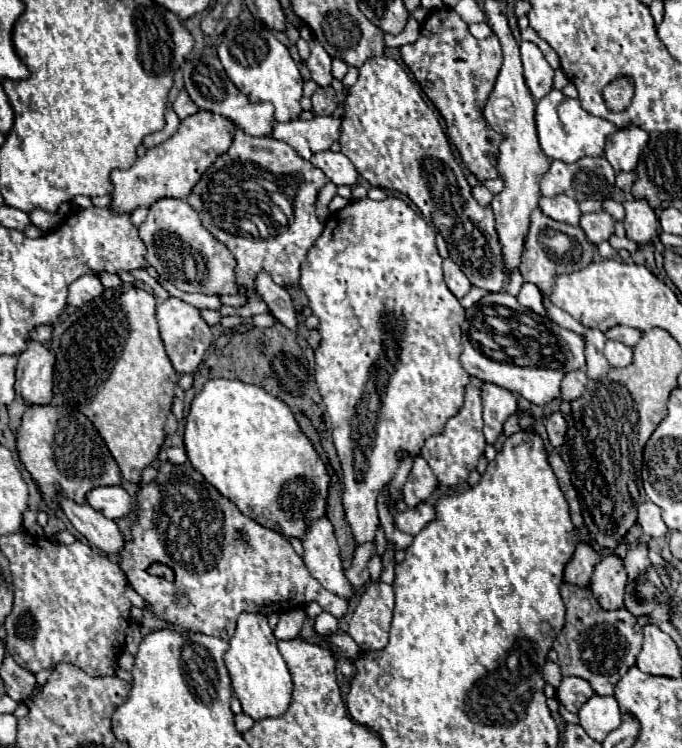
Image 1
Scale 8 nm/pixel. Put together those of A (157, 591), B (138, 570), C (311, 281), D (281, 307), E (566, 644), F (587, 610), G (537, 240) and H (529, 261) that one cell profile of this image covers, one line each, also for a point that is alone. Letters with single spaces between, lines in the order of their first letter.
A B
C
D
E F
G H

